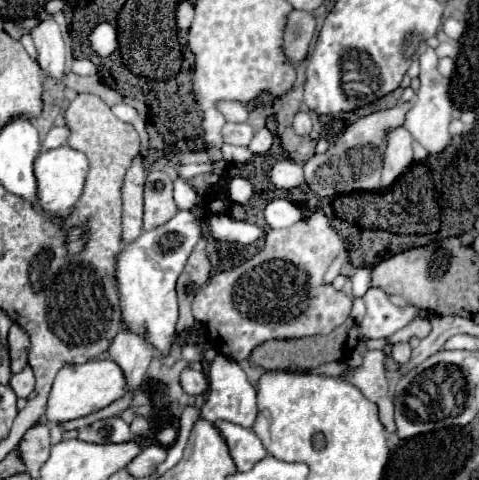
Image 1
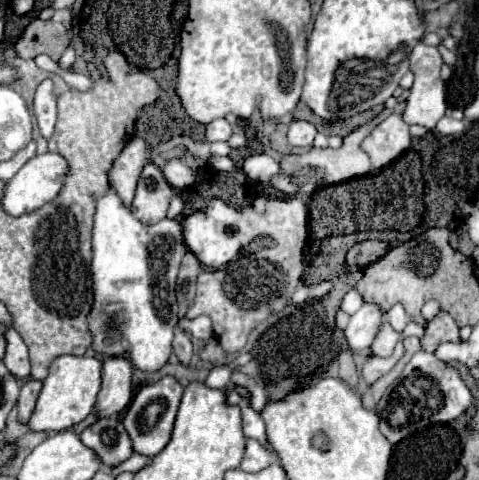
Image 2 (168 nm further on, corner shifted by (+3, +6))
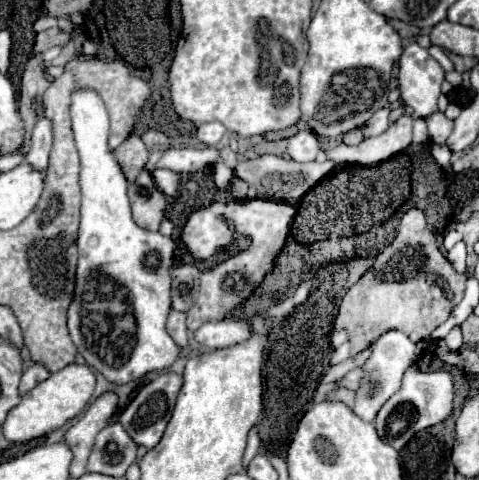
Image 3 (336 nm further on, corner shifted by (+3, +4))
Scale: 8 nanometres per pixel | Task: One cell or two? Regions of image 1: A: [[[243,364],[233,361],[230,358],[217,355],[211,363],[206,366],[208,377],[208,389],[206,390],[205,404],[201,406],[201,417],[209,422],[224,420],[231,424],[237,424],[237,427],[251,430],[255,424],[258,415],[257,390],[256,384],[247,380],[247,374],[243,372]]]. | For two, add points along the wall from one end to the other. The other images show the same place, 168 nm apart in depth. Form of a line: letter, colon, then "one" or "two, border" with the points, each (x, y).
A: one

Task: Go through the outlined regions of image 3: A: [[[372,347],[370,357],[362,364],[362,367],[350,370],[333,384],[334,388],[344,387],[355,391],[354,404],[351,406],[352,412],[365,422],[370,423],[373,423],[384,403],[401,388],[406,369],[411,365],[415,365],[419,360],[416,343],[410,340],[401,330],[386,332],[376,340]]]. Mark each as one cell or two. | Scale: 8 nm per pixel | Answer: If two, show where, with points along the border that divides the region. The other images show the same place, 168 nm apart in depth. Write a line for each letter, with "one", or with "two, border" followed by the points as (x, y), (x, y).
A: two, border (361, 367), (362, 375), (355, 390)

